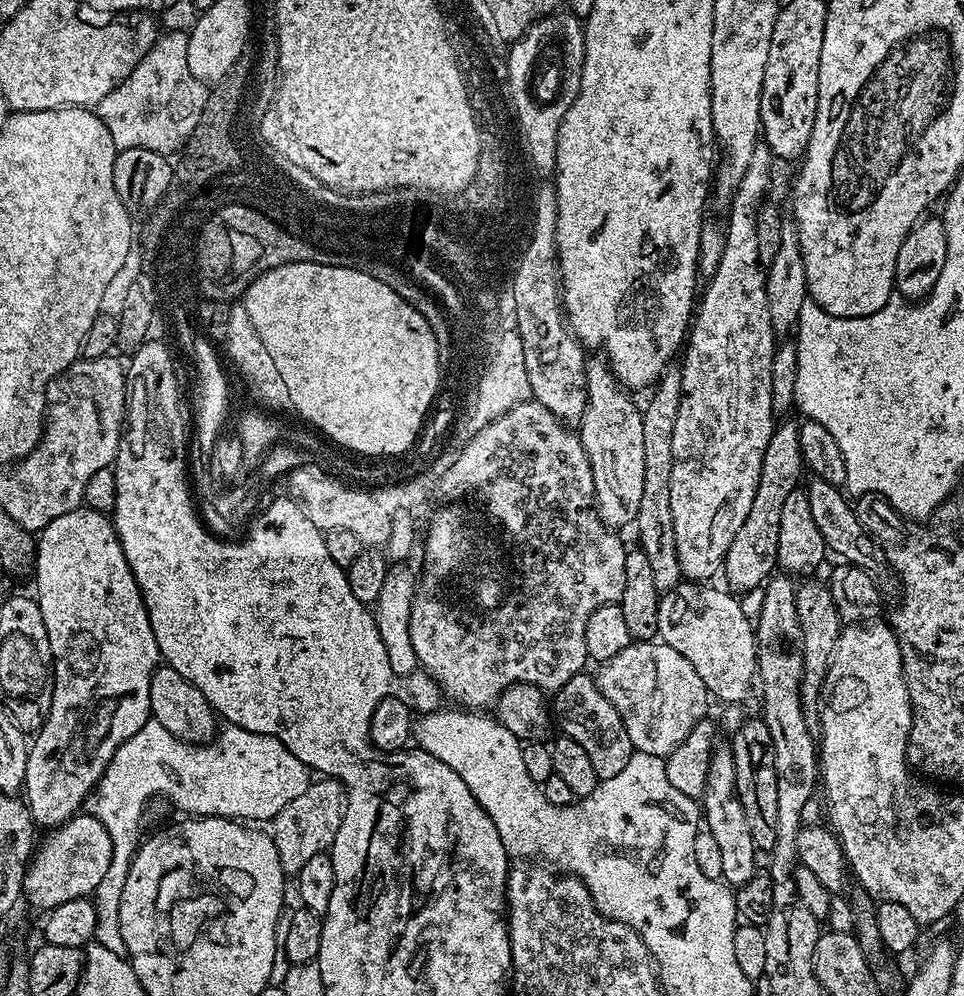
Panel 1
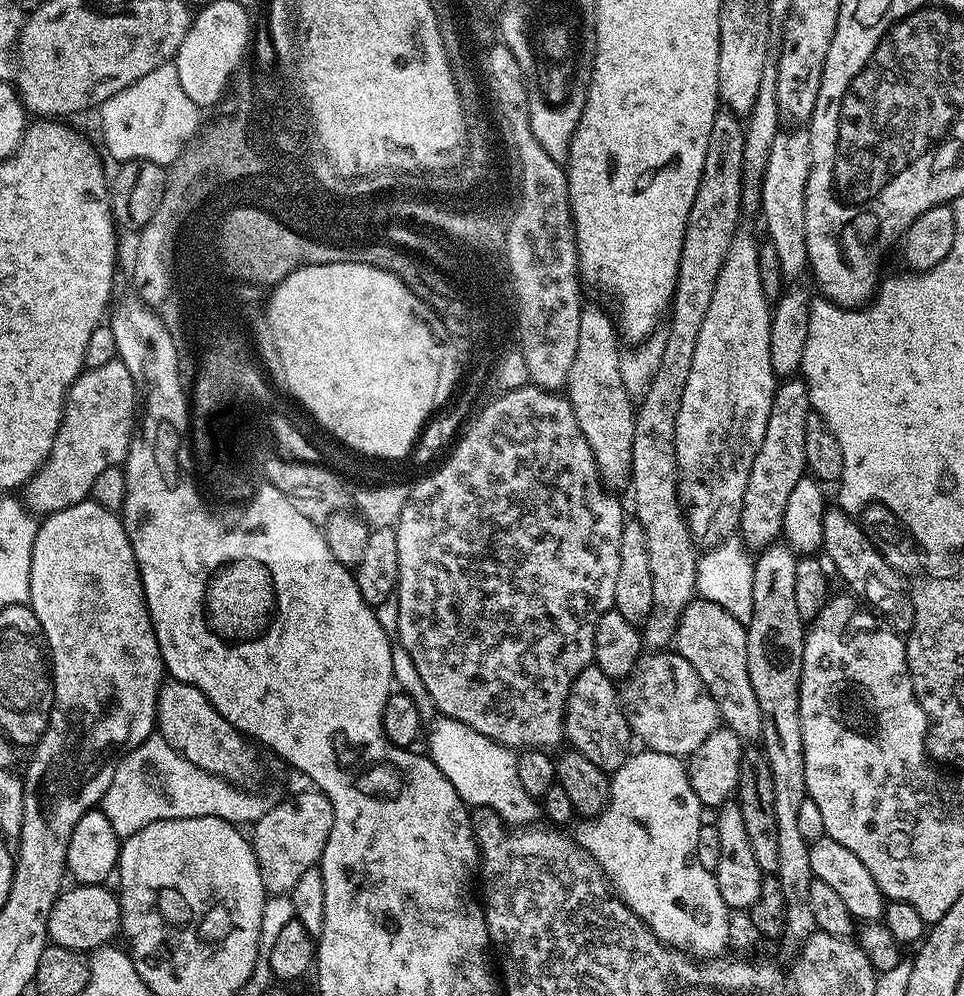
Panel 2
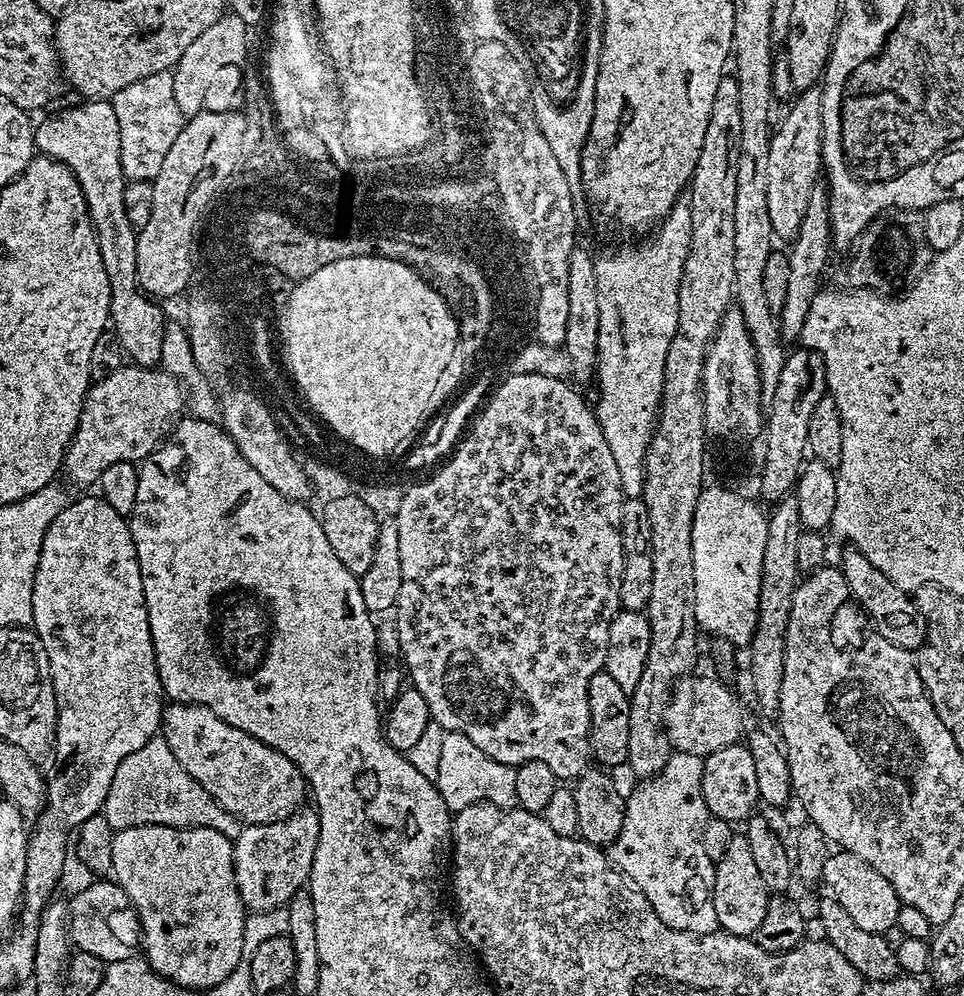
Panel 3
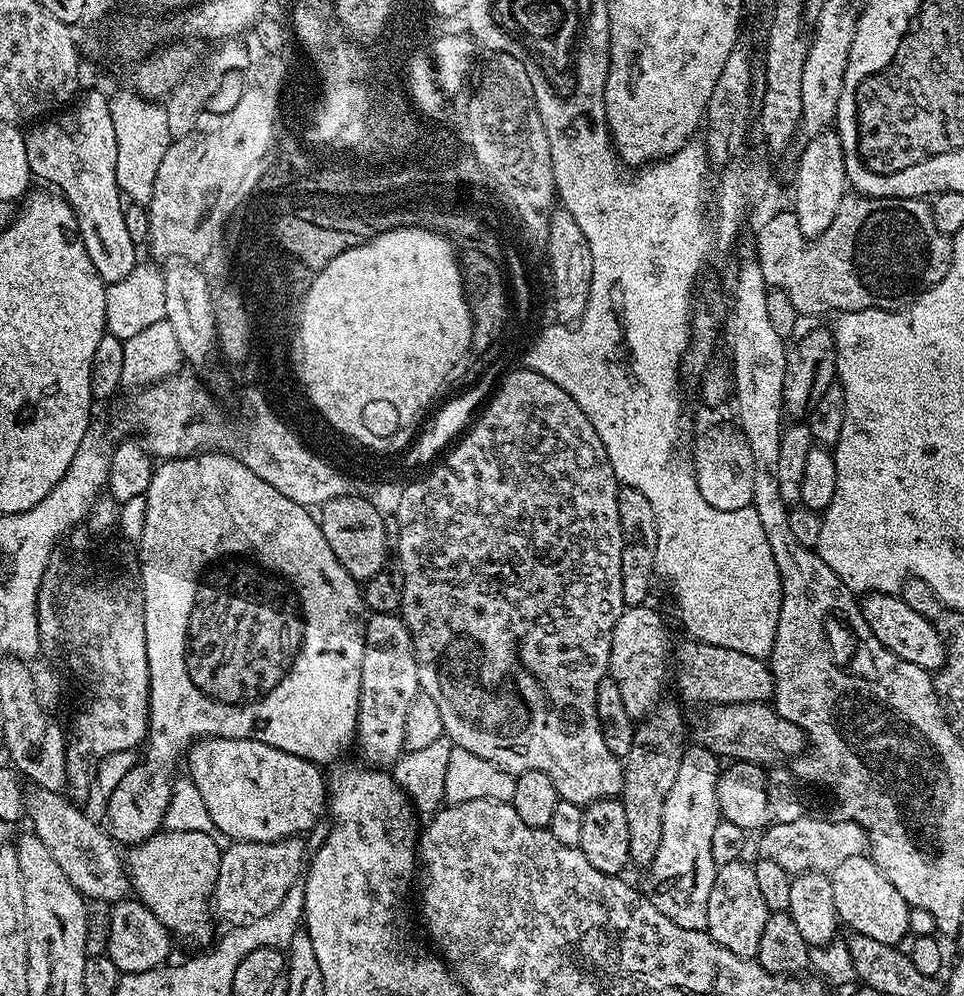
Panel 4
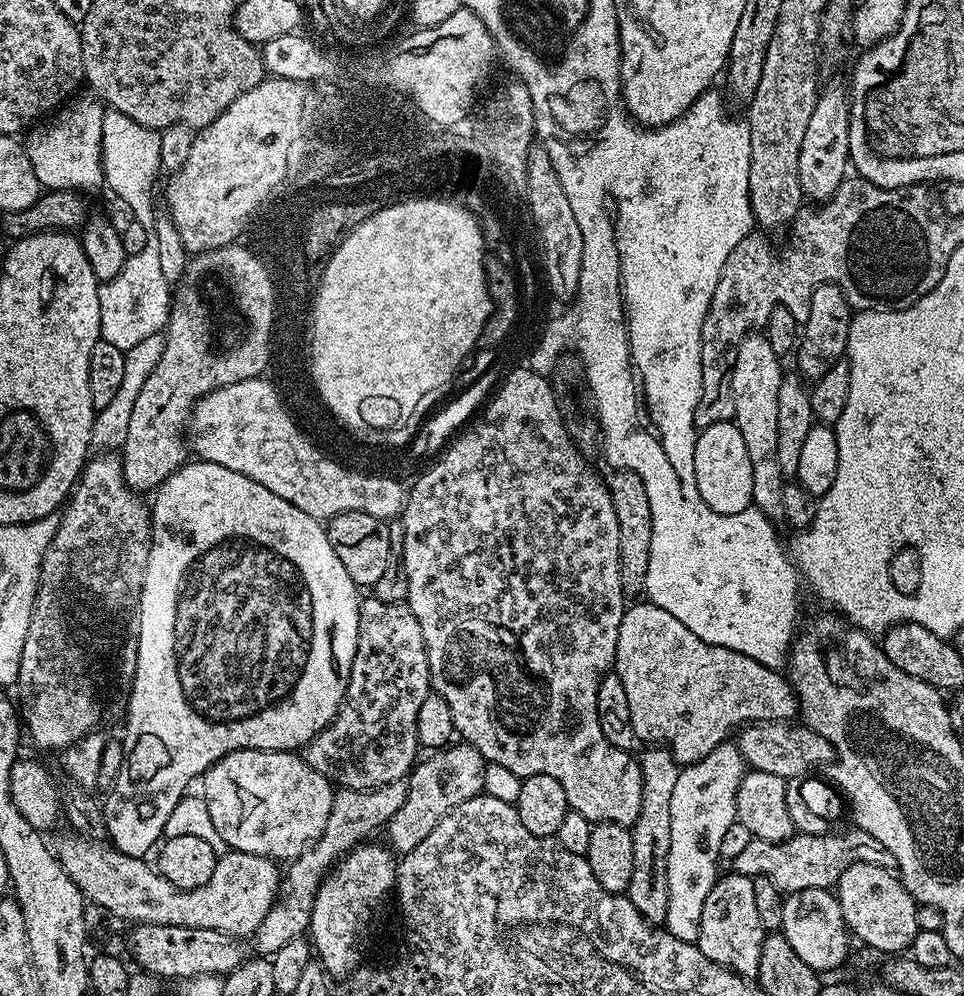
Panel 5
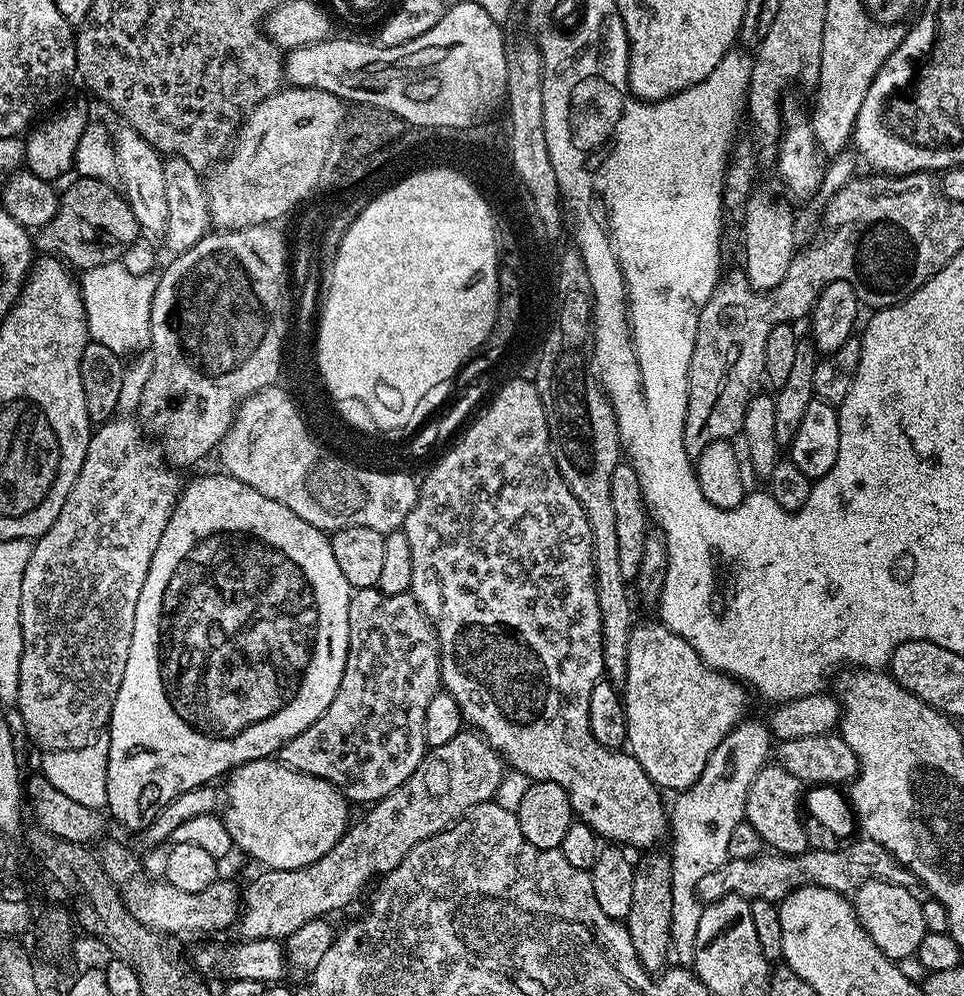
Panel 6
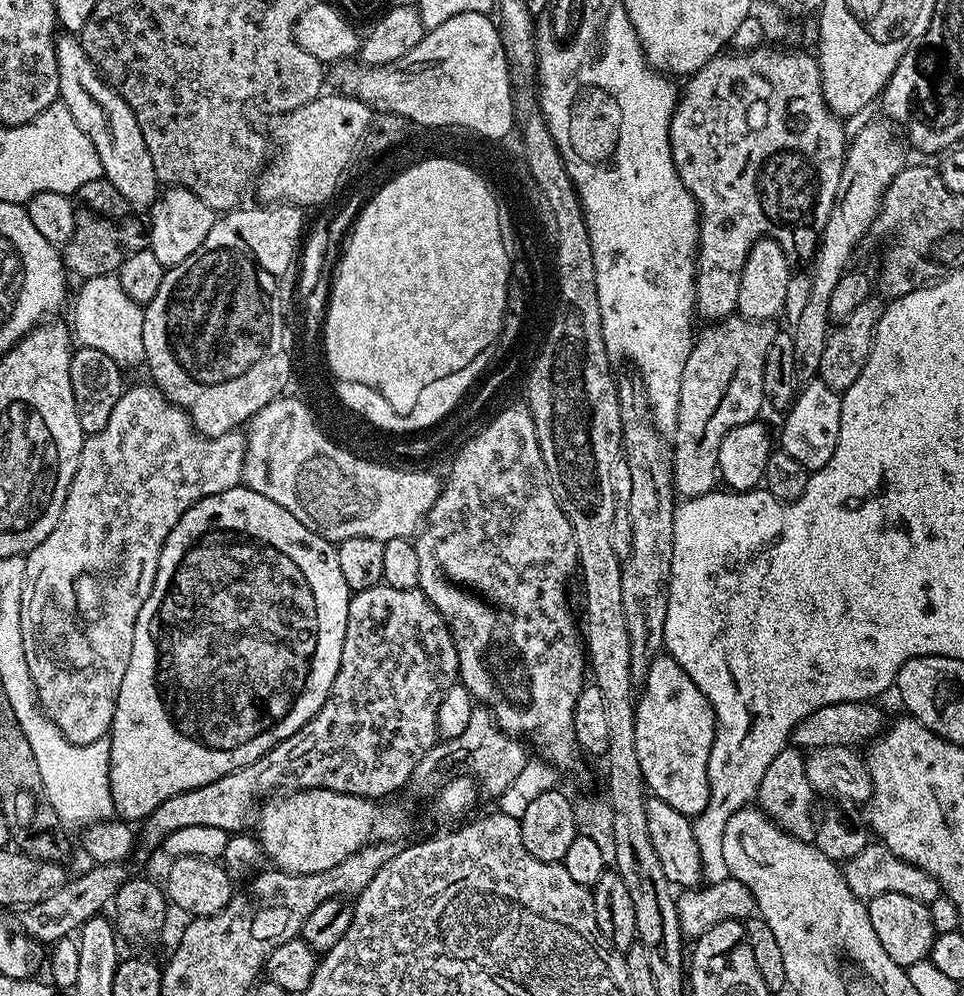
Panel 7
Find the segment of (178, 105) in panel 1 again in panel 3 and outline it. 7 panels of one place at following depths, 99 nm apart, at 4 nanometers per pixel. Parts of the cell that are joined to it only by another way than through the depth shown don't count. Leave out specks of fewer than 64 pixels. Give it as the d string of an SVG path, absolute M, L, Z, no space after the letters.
M166 71L150 74L150 78L138 78L138 82L130 82L126 90L118 90L112 96L110 102L118 120L120 161L125 181L155 180L170 146L174 146L174 138L178 138L184 129L186 117L175 102L172 75L171 71Z

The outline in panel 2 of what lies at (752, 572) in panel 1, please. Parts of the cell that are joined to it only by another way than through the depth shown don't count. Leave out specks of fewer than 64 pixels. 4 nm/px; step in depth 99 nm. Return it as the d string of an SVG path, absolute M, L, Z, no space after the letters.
M788 378L777 387L770 418L766 418L766 438L758 458L750 466L744 505L740 515L739 539L749 550L763 550L781 539L786 518L786 502L794 486L806 474L806 422L810 415L808 386L800 378Z

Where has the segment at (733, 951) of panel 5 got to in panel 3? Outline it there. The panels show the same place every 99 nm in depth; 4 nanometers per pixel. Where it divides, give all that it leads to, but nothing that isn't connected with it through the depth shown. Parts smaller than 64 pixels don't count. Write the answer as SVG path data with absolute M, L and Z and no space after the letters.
M733 834L726 852L715 865L712 897L717 925L735 936L751 937L758 930L758 926L762 926L762 917L766 914L770 893L766 882L762 882L758 875L756 863L750 855L747 835Z

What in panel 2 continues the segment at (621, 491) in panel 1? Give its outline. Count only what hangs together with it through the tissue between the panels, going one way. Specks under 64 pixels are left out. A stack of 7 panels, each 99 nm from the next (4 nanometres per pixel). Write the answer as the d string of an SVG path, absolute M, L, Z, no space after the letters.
M581 307L578 350L574 353L574 366L570 366L566 398L572 404L574 418L596 459L597 473L608 490L617 490L629 483L636 425L634 402L622 382L619 343L613 321L611 324L596 308Z

